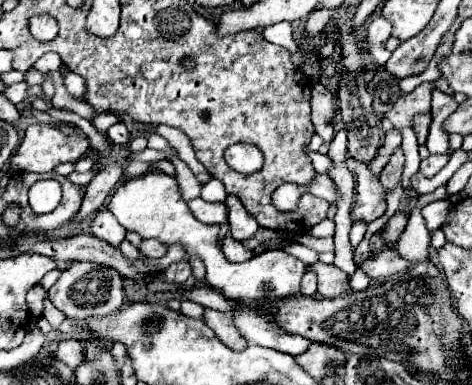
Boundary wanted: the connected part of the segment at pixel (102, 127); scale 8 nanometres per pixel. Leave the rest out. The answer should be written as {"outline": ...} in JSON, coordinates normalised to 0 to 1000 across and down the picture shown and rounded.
{"outline":[[[225,294],[206,299],[195,314],[203,335],[212,345],[218,345],[222,351],[227,351],[229,332],[248,317],[250,317],[250,309],[242,296],[225,296]]]}

